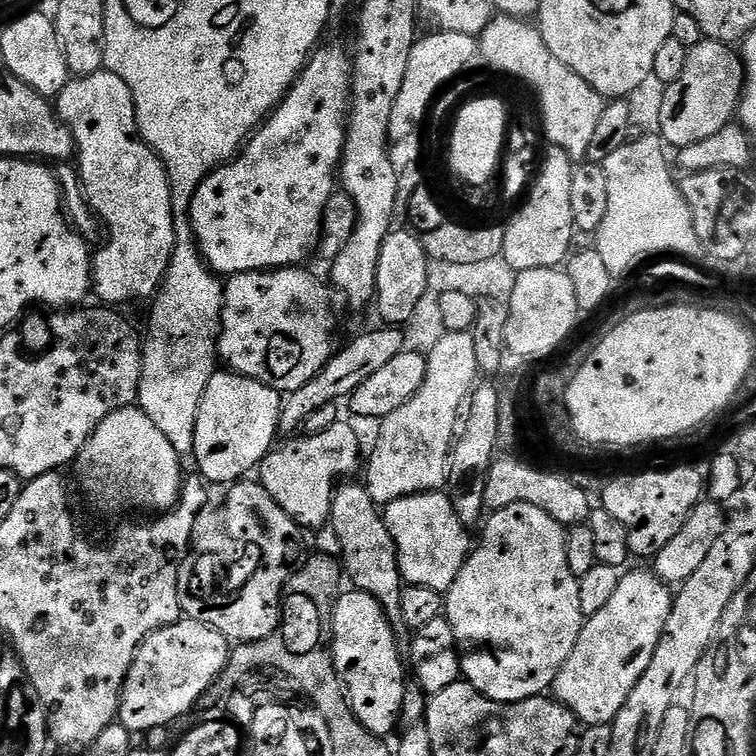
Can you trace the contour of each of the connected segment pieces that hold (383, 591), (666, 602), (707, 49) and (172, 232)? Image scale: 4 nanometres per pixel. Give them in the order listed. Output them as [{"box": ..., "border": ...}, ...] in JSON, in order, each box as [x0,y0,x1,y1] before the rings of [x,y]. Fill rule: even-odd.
[{"box":[330,482,410,638],"border":[[[352,482],[341,483],[337,487],[335,496],[332,497],[332,519],[330,521],[330,528],[336,531],[336,536],[340,539],[341,546],[344,547],[343,567],[347,575],[348,572],[352,575],[352,580],[356,583],[353,585],[359,591],[378,598],[378,602],[388,614],[388,621],[392,623],[397,637],[404,638],[404,635],[407,637],[410,629],[402,618],[402,606],[400,605],[402,577],[396,561],[396,544],[392,540],[381,509],[373,502],[367,487],[363,483],[348,483]]]},{"box":[551,571,673,726],"border":[[[625,571],[618,582],[618,590],[614,590],[610,602],[606,602],[606,606],[598,610],[598,614],[585,619],[582,634],[570,658],[564,663],[564,669],[558,673],[551,687],[555,699],[570,709],[581,725],[608,726],[616,719],[626,698],[630,698],[630,690],[634,690],[638,678],[646,674],[646,666],[650,666],[650,658],[654,658],[654,650],[662,638],[664,627],[672,613],[673,599],[673,589],[665,584],[655,571]]]},{"box":[659,39,746,150],"border":[[[701,39],[698,46],[694,46],[688,53],[686,70],[682,70],[682,78],[678,78],[672,84],[667,85],[665,100],[661,106],[661,126],[659,135],[665,141],[673,144],[676,150],[690,146],[694,142],[702,142],[723,130],[733,123],[744,95],[746,83],[746,69],[743,59],[738,55],[737,49],[729,46],[723,40]]]},{"box":[54,70,176,306],"border":[[[107,70],[95,72],[90,76],[81,76],[79,78],[69,79],[68,85],[61,90],[59,96],[55,97],[54,107],[61,120],[68,125],[68,129],[72,132],[72,137],[76,139],[76,147],[78,149],[78,161],[80,160],[80,180],[79,183],[84,189],[86,203],[93,213],[108,227],[108,232],[112,235],[112,241],[101,250],[95,253],[92,261],[92,283],[94,285],[95,295],[100,295],[105,305],[120,306],[116,304],[132,304],[135,300],[151,301],[153,297],[160,291],[161,285],[165,278],[168,277],[168,268],[171,266],[172,255],[176,249],[176,211],[173,208],[172,201],[172,183],[168,181],[168,171],[164,168],[164,161],[156,155],[156,152],[143,138],[140,137],[140,131],[136,125],[136,107],[134,106],[134,98],[130,86],[126,86],[126,82],[122,82],[122,78],[118,78],[118,74]]]}]

